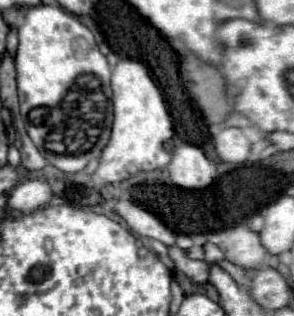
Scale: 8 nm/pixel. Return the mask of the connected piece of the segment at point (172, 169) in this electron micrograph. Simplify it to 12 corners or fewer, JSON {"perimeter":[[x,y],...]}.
{"perimeter":[[180,144],[168,166],[176,186],[202,190],[218,178],[216,162]]}

